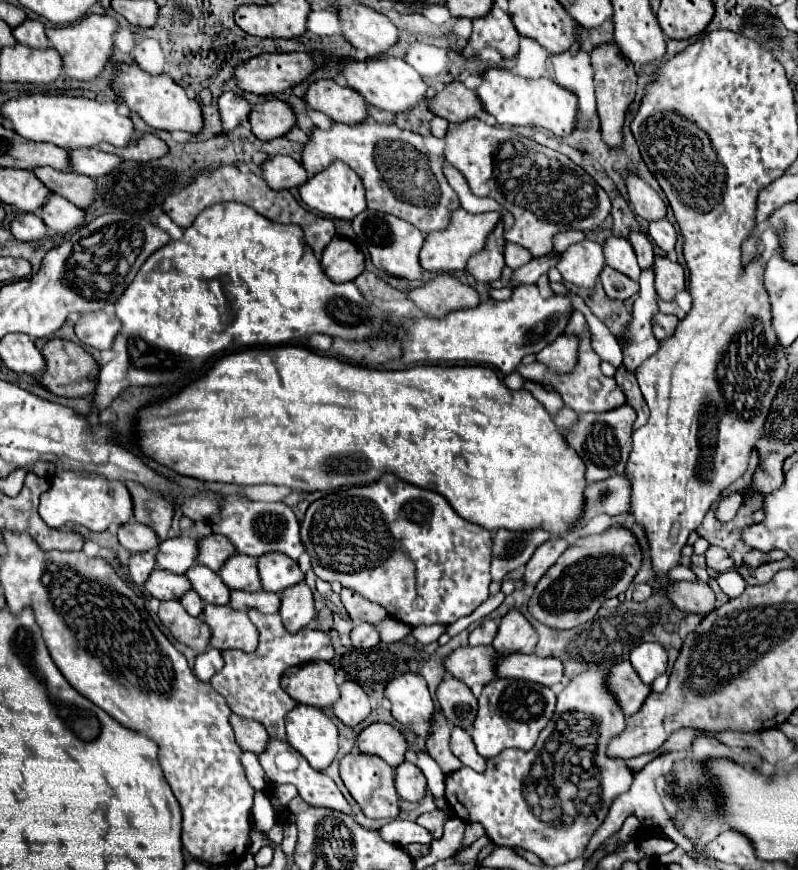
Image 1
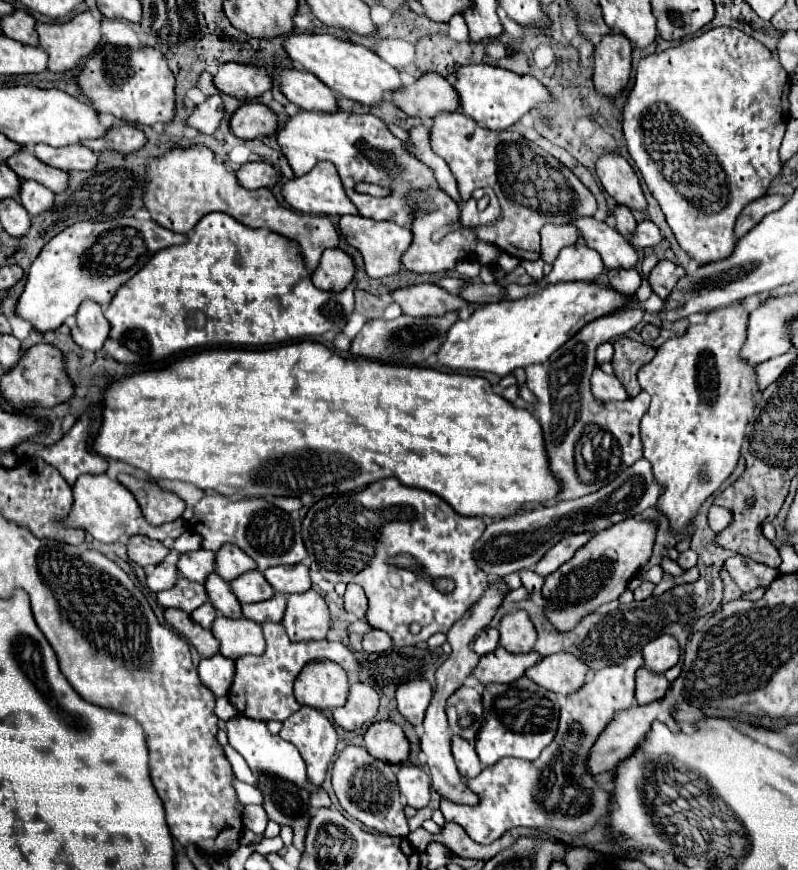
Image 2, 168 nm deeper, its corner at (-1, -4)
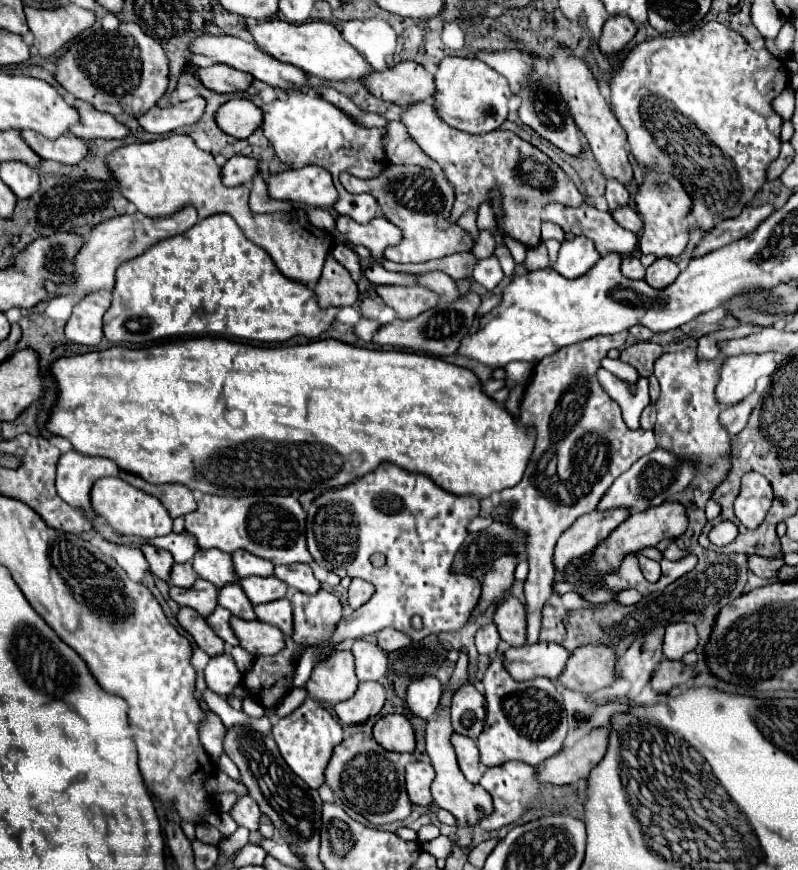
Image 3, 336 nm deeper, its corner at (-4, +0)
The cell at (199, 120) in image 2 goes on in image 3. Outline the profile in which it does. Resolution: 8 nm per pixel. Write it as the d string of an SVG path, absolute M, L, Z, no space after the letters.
M194 97L190 101L182 101L178 105L168 107L152 107L148 113L138 117L138 125L154 135L170 133L178 127L186 127L196 123L204 113L206 101L202 97Z

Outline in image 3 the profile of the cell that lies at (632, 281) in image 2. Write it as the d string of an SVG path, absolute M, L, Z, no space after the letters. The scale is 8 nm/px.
M624 255L624 259L622 259L622 273L624 273L628 279L644 279L646 267L640 263L638 257L634 257L634 255Z

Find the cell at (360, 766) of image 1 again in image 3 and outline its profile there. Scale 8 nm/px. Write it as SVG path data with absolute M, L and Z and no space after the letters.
M356 733L344 739L340 745L336 745L324 777L326 777L326 785L334 791L334 795L346 807L368 819L372 825L402 821L412 811L412 803L406 795L404 767L400 763L400 753L386 751L370 735Z

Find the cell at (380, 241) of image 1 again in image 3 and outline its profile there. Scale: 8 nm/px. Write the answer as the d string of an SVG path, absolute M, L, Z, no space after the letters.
M340 215L336 219L336 243L352 243L364 245L372 251L374 259L382 259L386 247L396 245L402 239L402 233L396 225L392 225L386 217L378 215L368 223L356 223L348 215Z

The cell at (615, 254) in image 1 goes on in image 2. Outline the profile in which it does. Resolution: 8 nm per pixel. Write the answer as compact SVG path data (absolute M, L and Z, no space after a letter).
M579 217L573 223L587 241L587 245L601 255L605 269L633 269L637 265L639 255L633 245L605 221Z

